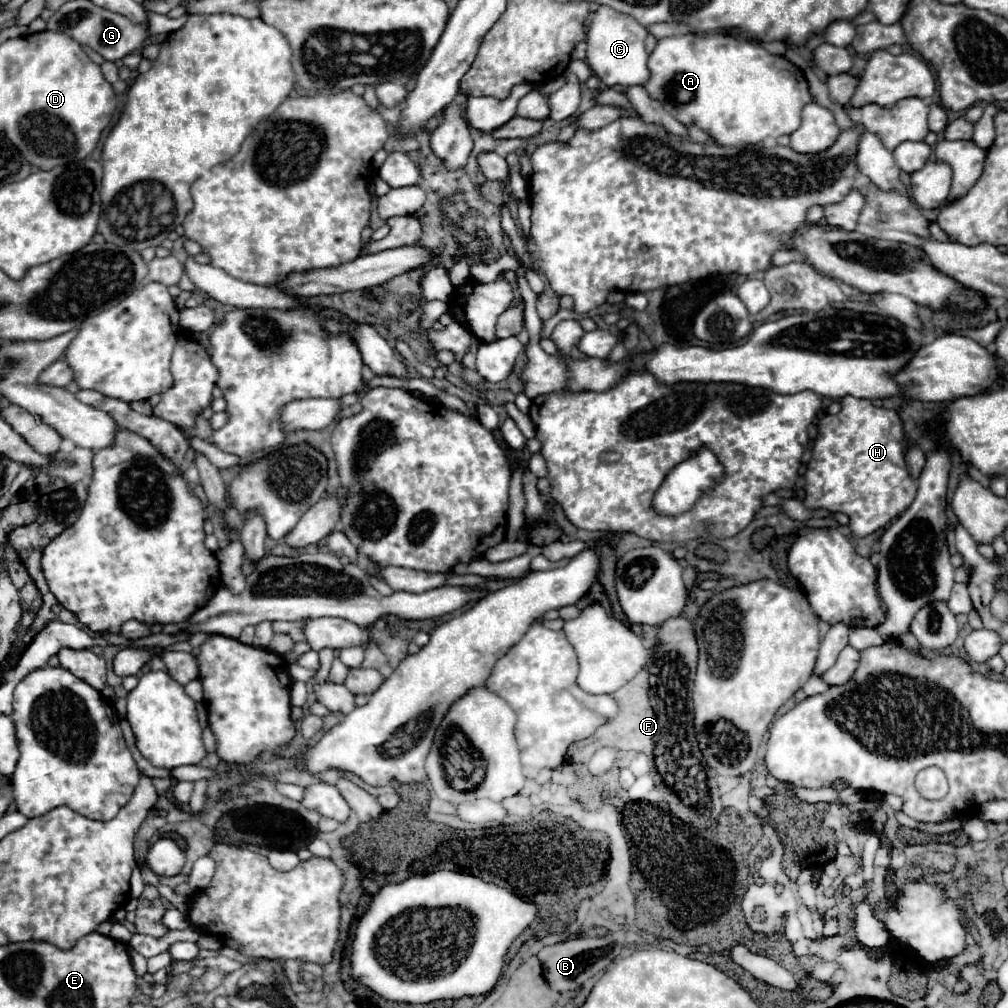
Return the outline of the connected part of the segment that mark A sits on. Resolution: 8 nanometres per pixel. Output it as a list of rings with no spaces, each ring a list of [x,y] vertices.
[[[689,33],[689,35],[683,35],[683,37],[663,37],[663,39],[657,39],[657,45],[655,45],[653,53],[649,55],[649,69],[651,69],[651,79],[645,85],[645,89],[649,91],[649,95],[653,95],[655,99],[661,99],[663,107],[677,121],[681,121],[683,125],[691,125],[691,123],[697,125],[715,143],[721,143],[721,145],[739,145],[739,143],[747,145],[747,143],[759,143],[765,137],[791,135],[799,127],[799,123],[801,123],[801,111],[803,111],[803,107],[813,101],[813,97],[809,93],[809,85],[805,81],[805,75],[803,75],[803,71],[797,65],[793,65],[791,61],[787,61],[781,55],[771,55],[769,51],[765,51],[763,47],[759,47],[755,43],[749,43],[749,41],[743,41],[743,39],[737,39],[737,37],[729,37],[729,35],[719,35],[719,33],[707,33],[707,37],[697,37],[697,33]]]

